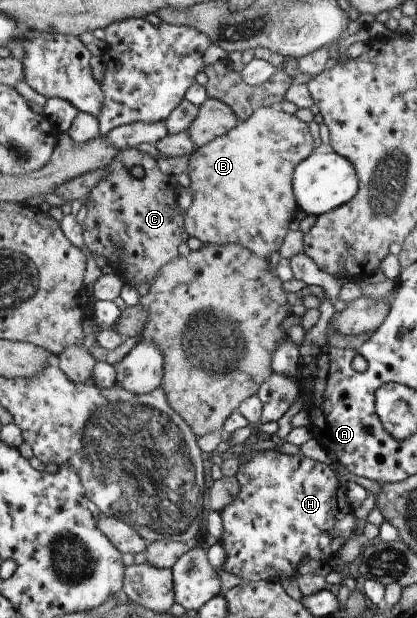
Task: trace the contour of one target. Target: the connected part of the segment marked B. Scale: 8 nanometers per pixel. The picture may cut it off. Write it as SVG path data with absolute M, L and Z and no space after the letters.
M261 107L254 112L249 120L240 122L236 128L228 132L228 135L220 136L220 138L216 138L212 143L206 144L202 148L198 147L198 152L192 154L189 158L189 170L186 173L191 181L191 185L188 188L193 197L193 203L186 211L185 216L185 226L190 237L199 239L203 245L218 244L218 246L226 246L228 244L242 244L242 246L246 246L248 250L252 250L252 252L257 256L262 256L262 258L270 258L272 252L280 253L286 236L290 233L290 222L294 220L294 208L298 208L295 189L293 188L296 168L314 152L314 138L312 138L312 132L308 132L309 130L310 126L306 122L302 122L302 120L292 114L286 114L282 110L274 110L271 107Z

